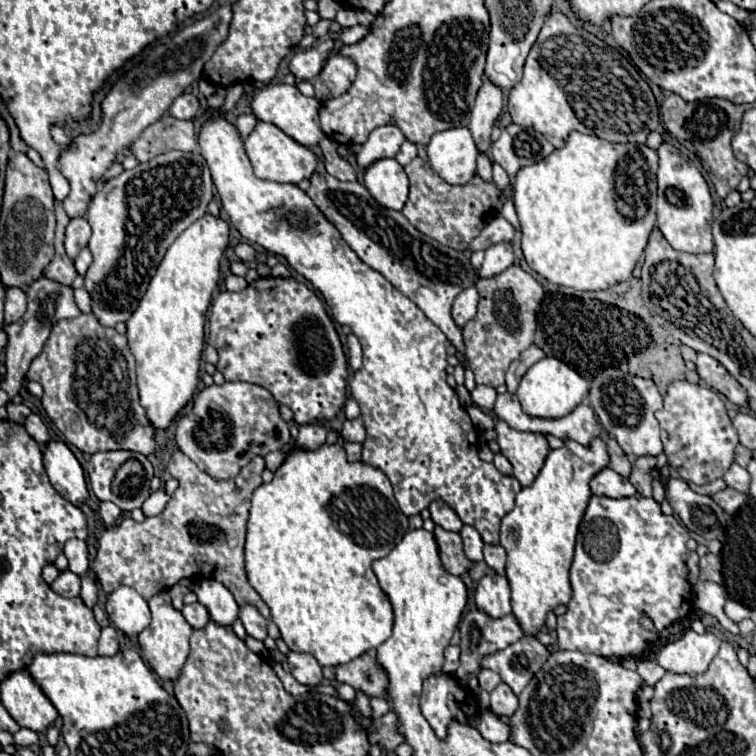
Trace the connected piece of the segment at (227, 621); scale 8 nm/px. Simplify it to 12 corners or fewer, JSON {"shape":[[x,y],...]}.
{"shape":[[219,581],[193,587],[213,623],[229,627],[239,607]]}

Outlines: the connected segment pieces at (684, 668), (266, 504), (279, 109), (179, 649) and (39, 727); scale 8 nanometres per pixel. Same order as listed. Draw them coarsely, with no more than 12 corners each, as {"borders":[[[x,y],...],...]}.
{"borders":[[[687,629],[655,661],[671,673],[705,673],[721,639]],[[339,443],[255,489],[247,579],[321,667],[379,647],[409,529]],[[267,85],[251,97],[259,121],[313,149],[325,137],[315,97],[295,85]],[[169,593],[149,599],[141,655],[163,681],[181,675],[193,633]],[[25,671],[1,683],[1,703],[19,727],[47,731],[59,715]]]}

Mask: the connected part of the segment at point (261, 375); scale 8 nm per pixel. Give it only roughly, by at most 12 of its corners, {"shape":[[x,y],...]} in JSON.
{"shape":[[293,277],[221,291],[209,343],[227,381],[297,425],[335,419],[347,359]]}

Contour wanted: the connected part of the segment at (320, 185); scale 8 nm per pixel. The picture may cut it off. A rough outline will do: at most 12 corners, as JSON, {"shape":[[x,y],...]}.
{"shape":[[361,183],[305,191],[371,269],[463,351],[461,251],[425,237]]}

